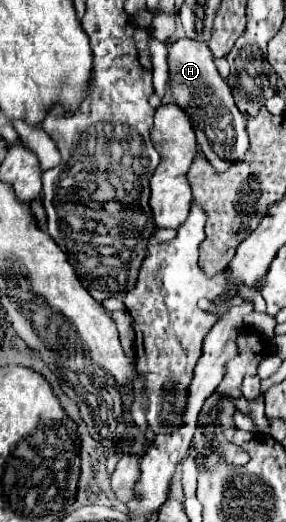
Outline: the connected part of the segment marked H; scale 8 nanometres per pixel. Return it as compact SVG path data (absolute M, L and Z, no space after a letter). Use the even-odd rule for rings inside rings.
M181 36L169 44L169 92L173 96L173 102L189 116L197 146L217 170L229 168L233 160L229 154L245 154L245 150L249 150L245 116L235 106L231 88L219 76L213 54L205 42Z

